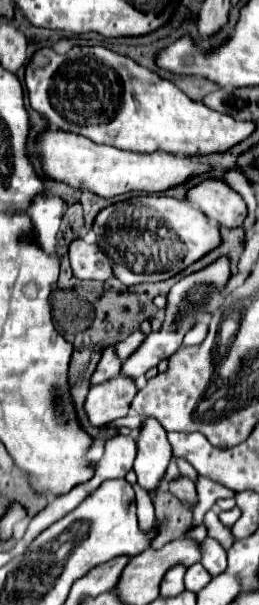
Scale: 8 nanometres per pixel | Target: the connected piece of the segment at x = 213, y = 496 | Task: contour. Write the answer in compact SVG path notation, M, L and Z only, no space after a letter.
M199 476L195 484L198 501L193 509L193 522L191 527L203 523L204 515L213 508L217 500L235 496L232 490L203 476Z

